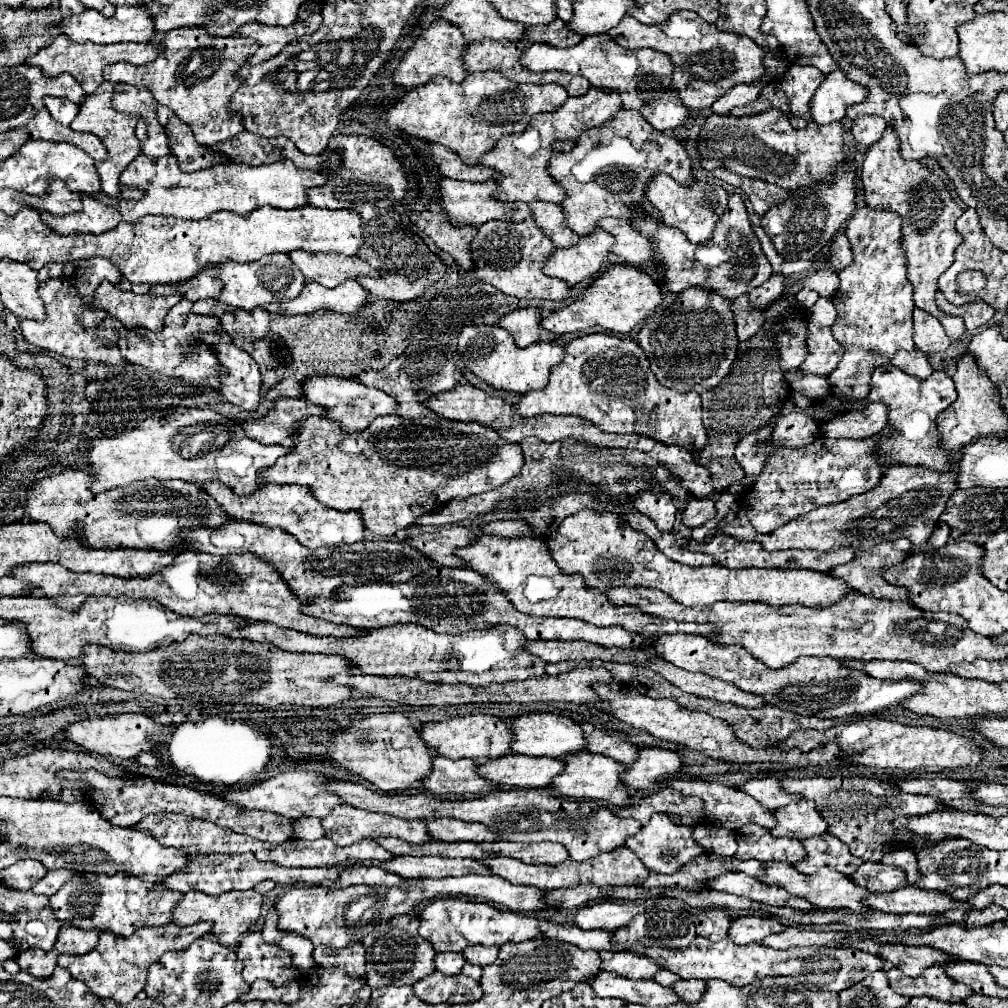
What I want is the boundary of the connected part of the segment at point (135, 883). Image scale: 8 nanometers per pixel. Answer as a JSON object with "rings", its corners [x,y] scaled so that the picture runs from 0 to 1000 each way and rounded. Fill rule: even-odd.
{"rings":[[[75,867],[69,875],[65,875],[52,891],[50,901],[56,913],[67,917],[83,917],[87,913],[87,923],[107,923],[115,929],[131,929],[137,921],[143,919],[163,919],[169,917],[171,901],[183,889],[163,881],[159,875],[143,875],[131,867]],[[83,905],[93,905],[91,911],[83,909]]]}

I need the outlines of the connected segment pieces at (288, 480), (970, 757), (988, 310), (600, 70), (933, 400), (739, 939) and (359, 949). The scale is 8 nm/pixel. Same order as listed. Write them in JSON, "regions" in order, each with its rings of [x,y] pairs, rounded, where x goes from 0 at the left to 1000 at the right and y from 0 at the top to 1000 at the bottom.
{"regions":[[[[312,413],[292,421],[288,427],[290,433],[286,442],[290,448],[276,454],[272,462],[262,464],[258,474],[272,480],[306,482],[310,492],[321,502],[335,508],[353,506],[367,528],[381,532],[391,532],[395,526],[411,520],[419,510],[437,504],[437,500],[442,500],[448,494],[464,494],[498,482],[506,474],[514,472],[520,460],[516,440],[506,440],[488,425],[472,419],[460,421],[429,413],[411,417],[397,413],[377,413],[361,429],[353,429],[353,433],[349,433],[337,429],[337,423],[331,417]]],[[[851,714],[845,718],[825,720],[821,726],[790,724],[770,740],[776,744],[792,742],[794,746],[804,746],[821,736],[833,742],[835,746],[833,754],[837,758],[855,758],[855,760],[869,760],[869,762],[893,762],[893,764],[925,762],[925,760],[950,762],[950,760],[970,758],[976,752],[976,746],[970,740],[966,740],[964,734],[950,730],[946,726],[921,722],[921,720],[897,720],[893,716],[881,716],[881,714]]],[[[931,290],[929,296],[931,296],[933,306],[937,306],[937,310],[946,310],[946,312],[950,312],[952,315],[956,315],[958,327],[970,327],[970,325],[978,323],[978,321],[984,317],[984,313],[986,313],[984,304],[980,304],[980,302],[974,300],[974,298],[968,298],[968,300],[956,302],[956,304],[944,304],[944,302],[940,302],[940,300],[935,296],[935,290]]],[[[603,34],[581,36],[571,46],[565,48],[548,48],[544,44],[526,44],[518,56],[516,63],[528,71],[544,71],[544,69],[558,69],[563,73],[579,75],[587,87],[599,91],[613,91],[617,99],[617,107],[631,109],[645,121],[651,129],[665,129],[681,121],[683,107],[675,103],[671,91],[665,89],[665,73],[667,63],[663,56],[657,52],[639,48],[639,50],[621,50],[609,44]]],[[[875,361],[867,365],[863,375],[863,389],[857,397],[859,401],[875,399],[881,403],[881,419],[885,425],[885,435],[875,437],[867,442],[871,458],[877,462],[915,462],[925,468],[940,468],[944,464],[942,452],[935,446],[933,433],[929,427],[929,413],[937,409],[948,397],[946,379],[938,369],[927,369],[921,377],[909,377],[899,369],[893,369],[887,361]]],[[[734,909],[726,913],[722,929],[730,937],[744,937],[744,935],[754,935],[760,929],[776,925],[776,923],[778,919],[772,913],[754,911],[754,909]]],[[[357,935],[345,937],[343,940],[313,938],[310,950],[319,960],[341,960],[349,970],[359,970],[363,966],[361,938]]]]}

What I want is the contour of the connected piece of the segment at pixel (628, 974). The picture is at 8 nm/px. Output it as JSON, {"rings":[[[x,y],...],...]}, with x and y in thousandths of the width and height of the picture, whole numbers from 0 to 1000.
{"rings":[[[595,944],[595,952],[595,962],[609,964],[625,972],[649,970],[649,966],[655,962],[655,958],[649,952],[635,950],[629,944]]]}

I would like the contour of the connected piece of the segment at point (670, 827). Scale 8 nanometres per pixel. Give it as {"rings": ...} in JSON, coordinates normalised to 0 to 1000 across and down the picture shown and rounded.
{"rings":[[[647,808],[647,812],[635,821],[635,825],[625,829],[619,837],[637,853],[637,857],[643,863],[659,865],[659,867],[675,863],[681,855],[688,853],[692,847],[698,845],[698,841],[694,841],[687,833],[687,821],[685,819],[671,819],[671,817],[667,817],[667,813],[661,808]]]}

